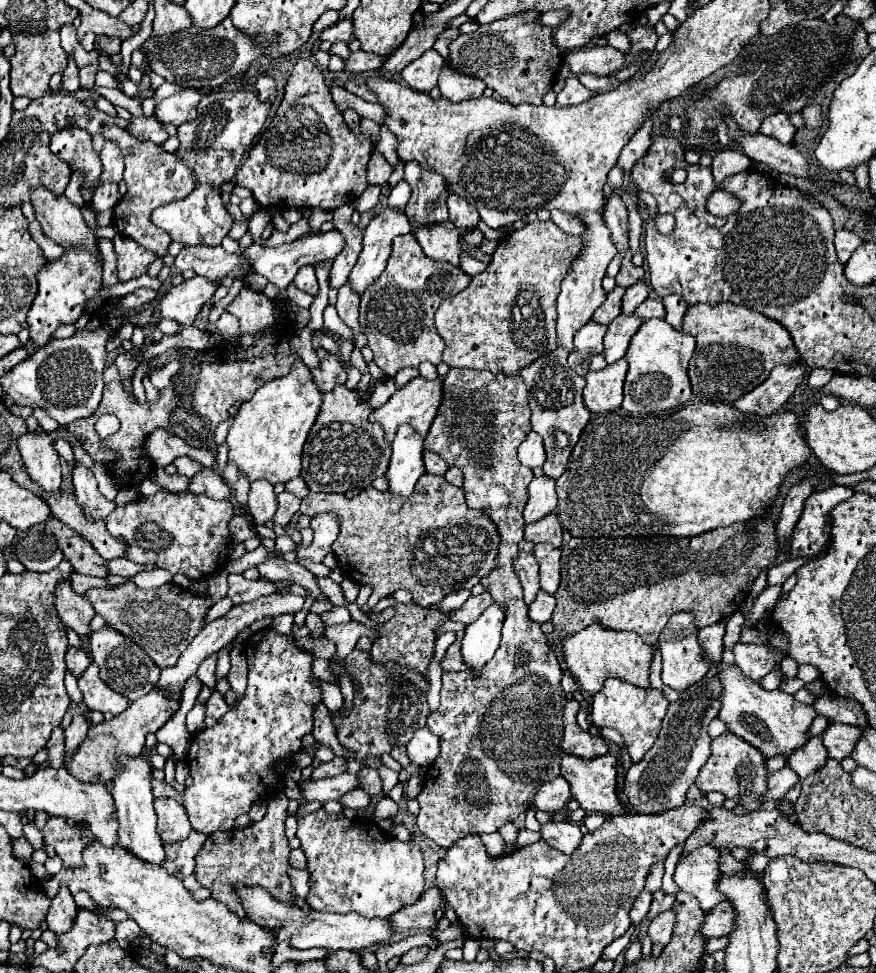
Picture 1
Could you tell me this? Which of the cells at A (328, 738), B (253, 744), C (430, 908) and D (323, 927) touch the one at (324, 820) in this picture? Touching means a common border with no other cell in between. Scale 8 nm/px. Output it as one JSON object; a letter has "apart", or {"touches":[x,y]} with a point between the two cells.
{"A":"apart","B":"apart","C":{"touches":[406,907]},"D":{"touches":[350,912]}}

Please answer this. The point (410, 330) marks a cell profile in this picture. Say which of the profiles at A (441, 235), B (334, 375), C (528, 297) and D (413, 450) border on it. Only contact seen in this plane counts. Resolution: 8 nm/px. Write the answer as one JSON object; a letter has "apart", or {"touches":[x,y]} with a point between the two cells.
{"A":{"touches":[431,256]},"B":"apart","C":{"touches":[434,317]},"D":"apart"}

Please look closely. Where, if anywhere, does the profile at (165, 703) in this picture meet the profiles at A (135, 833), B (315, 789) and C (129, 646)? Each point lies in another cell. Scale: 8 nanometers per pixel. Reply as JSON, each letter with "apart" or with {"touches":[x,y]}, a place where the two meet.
{"A":{"touches":[121,763]},"B":"apart","C":{"touches":[143,695]}}

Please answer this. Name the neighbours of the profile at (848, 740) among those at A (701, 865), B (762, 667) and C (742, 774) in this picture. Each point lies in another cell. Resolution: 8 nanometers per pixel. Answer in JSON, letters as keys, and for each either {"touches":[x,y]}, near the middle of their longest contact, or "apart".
{"A":"apart","B":"apart","C":"apart"}

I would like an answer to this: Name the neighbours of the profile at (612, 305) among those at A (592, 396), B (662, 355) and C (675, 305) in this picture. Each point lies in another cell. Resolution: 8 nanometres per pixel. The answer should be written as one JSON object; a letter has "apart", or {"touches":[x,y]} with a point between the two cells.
{"A":"apart","B":"apart","C":"apart"}

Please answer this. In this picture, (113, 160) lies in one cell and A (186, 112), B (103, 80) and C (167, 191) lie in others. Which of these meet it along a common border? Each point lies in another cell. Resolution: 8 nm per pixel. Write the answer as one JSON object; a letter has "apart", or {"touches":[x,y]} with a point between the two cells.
{"A":"apart","B":"apart","C":{"touches":[124,165]}}

